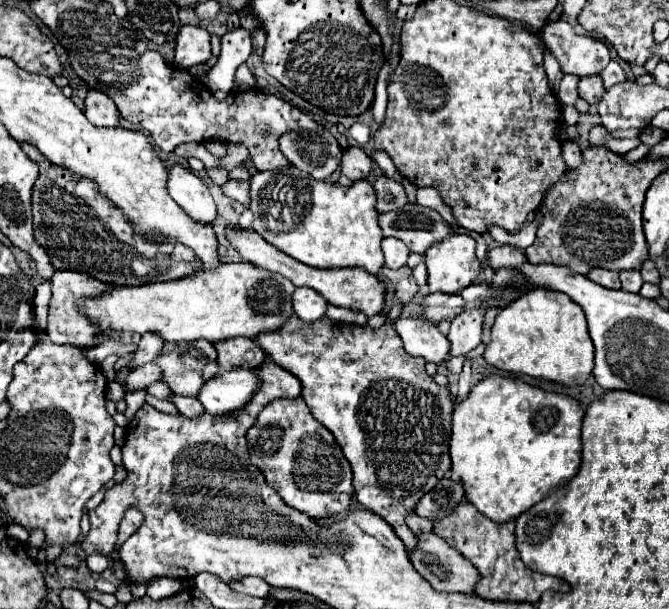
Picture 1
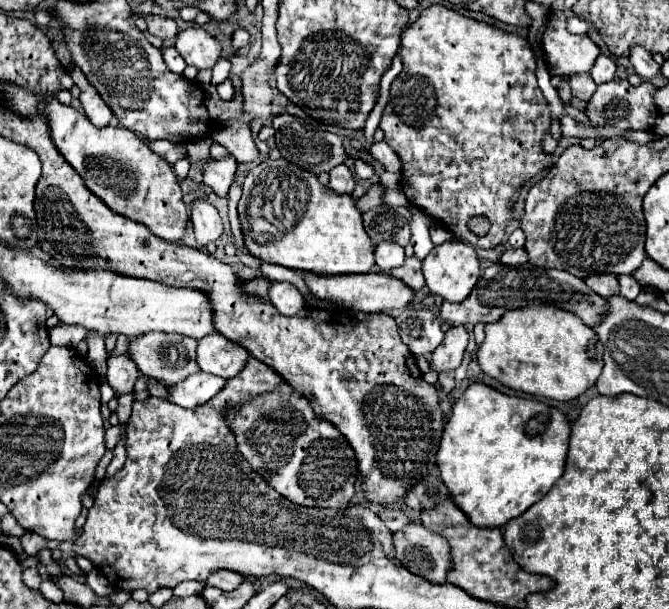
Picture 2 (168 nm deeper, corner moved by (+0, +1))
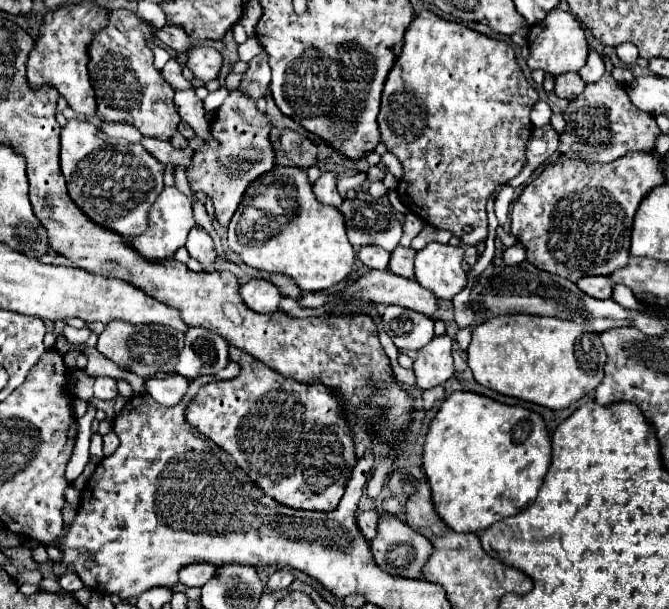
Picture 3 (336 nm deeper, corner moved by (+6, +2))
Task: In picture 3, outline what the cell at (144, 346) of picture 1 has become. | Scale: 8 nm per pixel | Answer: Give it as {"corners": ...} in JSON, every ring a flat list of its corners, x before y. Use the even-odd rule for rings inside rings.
{"corners":[[96,377,94,397,98,397,98,399,116,399,118,397,116,379,112,379,112,377]]}

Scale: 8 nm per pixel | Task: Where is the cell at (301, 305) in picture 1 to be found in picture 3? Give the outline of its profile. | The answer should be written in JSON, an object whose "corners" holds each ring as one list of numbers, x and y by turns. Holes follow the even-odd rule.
{"corners":[[250,279,240,287,240,297,244,305,248,305,256,313,274,313,278,307,278,301,282,299,280,291,264,281,264,279]]}

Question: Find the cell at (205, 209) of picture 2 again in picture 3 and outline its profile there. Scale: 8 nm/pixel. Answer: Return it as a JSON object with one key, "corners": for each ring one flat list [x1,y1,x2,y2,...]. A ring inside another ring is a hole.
{"corners":[[194,227,188,235,186,241,186,249,190,253,192,259,196,259,202,265,202,273,212,273,214,271,214,263,216,263,216,249,214,249,214,241,212,237,202,229,202,227]]}

